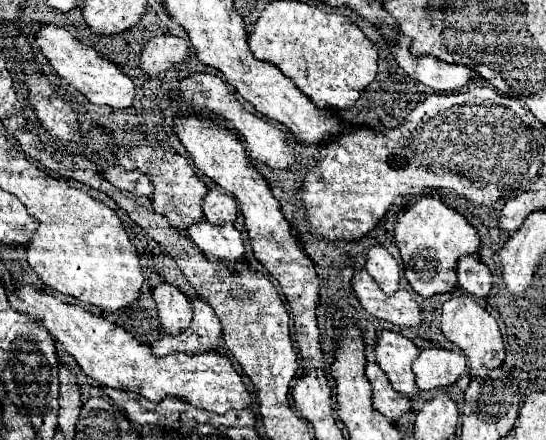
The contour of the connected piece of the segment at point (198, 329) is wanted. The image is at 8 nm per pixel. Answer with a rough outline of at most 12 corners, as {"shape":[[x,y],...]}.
{"shape":[[200,297],[192,325],[152,345],[156,355],[208,353],[222,347],[222,325]]}

